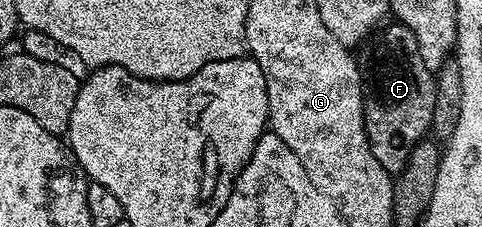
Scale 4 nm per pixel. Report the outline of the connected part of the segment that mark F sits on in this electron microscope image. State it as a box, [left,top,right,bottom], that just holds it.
[359,21,435,173]

